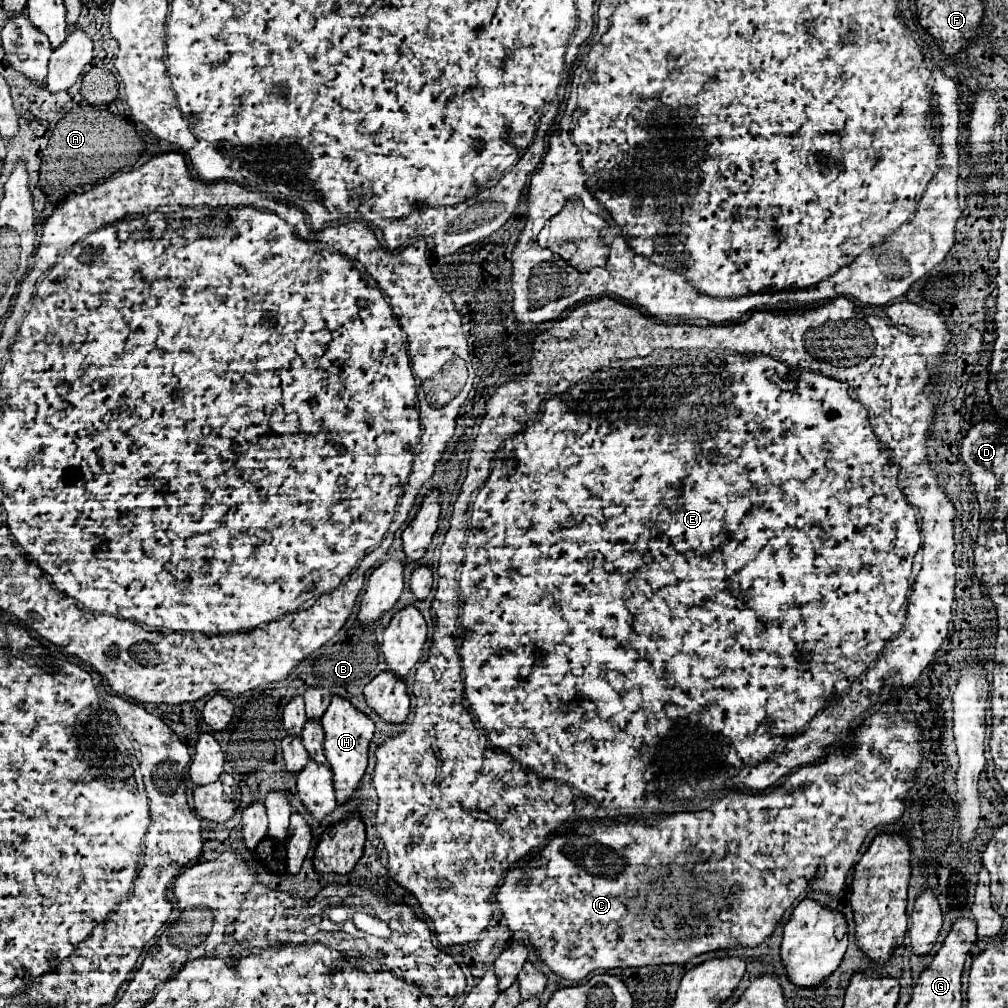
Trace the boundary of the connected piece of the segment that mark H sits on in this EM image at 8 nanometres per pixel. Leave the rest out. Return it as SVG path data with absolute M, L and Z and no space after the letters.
M335 696L325 716L321 718L321 726L325 732L325 758L327 758L327 766L333 772L337 804L345 804L353 796L365 774L367 758L369 758L369 742L375 734L375 724L365 714L361 714L351 702Z

